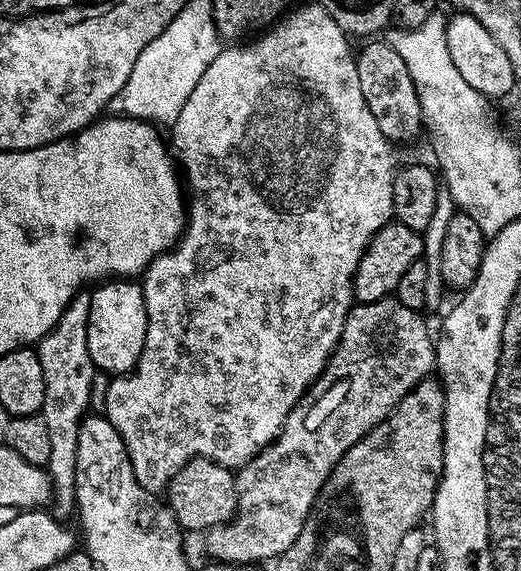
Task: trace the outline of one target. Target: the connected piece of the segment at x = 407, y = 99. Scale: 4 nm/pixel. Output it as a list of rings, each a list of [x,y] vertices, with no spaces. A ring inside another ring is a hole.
[[[372,39],[365,45],[368,46],[361,53],[359,50],[355,59],[358,83],[362,87],[366,107],[370,107],[370,115],[374,115],[378,127],[382,127],[382,135],[386,135],[389,141],[399,143],[414,140],[422,133],[422,118],[416,84],[414,79],[410,79],[410,71],[406,71],[402,55],[398,55],[398,51],[394,51],[394,47],[390,47],[384,39]]]

